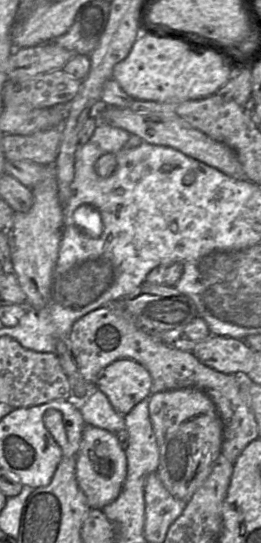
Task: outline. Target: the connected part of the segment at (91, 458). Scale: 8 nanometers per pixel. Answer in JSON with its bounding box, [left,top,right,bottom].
[76,424,127,510]

